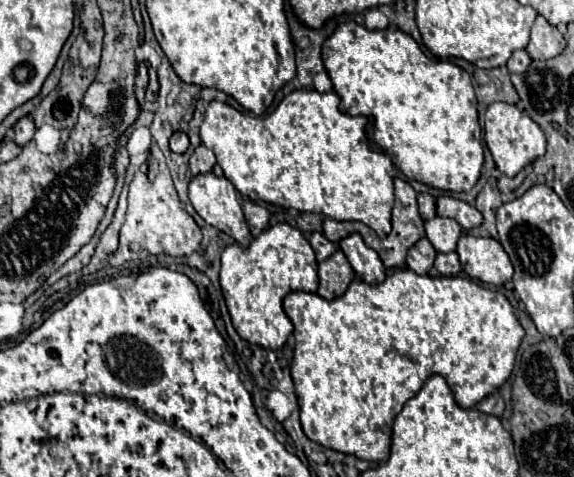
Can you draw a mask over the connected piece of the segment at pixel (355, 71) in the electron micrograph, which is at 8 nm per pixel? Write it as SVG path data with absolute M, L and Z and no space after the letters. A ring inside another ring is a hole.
M350 21L340 25L322 47L322 61L340 97L340 111L346 115L366 115L372 123L374 143L390 155L392 163L408 177L444 191L470 191L484 163L482 131L476 111L476 95L470 75L458 65L442 59L430 59L418 43L400 29L368 31Z

